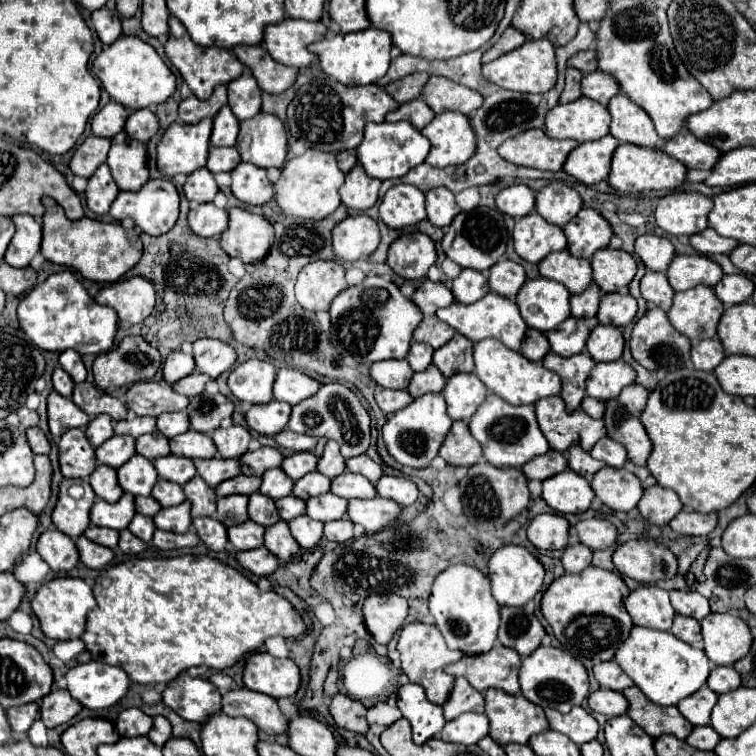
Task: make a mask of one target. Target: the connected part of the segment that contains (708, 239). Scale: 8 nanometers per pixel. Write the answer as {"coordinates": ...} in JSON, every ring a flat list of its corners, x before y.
{"coordinates":[[707,227,705,231,697,233,697,235,691,235,689,237,689,243,691,247,697,251,697,253,703,253,703,255,717,255,717,253,729,253,733,251,739,243,735,239,727,239,727,237,721,237,715,229]]}

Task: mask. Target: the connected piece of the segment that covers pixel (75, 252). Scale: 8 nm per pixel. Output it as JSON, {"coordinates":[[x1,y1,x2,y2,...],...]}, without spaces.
{"coordinates":[[43,197,45,215,43,215,43,243,40,253,51,263,71,267,79,271,85,279,97,283,115,283,129,269,133,269,141,259,141,241,133,231,127,231,119,223,103,223,93,219,71,221,65,217,65,211,51,197]]}

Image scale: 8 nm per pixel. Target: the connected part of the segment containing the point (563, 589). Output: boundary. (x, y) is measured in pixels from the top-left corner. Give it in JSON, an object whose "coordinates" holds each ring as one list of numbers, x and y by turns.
{"coordinates":[[591,565,581,573,565,573,555,579,541,597,541,613,551,625,557,641,573,657,609,661,633,627,633,621,623,607,627,595,629,589,623,583,621,575]]}

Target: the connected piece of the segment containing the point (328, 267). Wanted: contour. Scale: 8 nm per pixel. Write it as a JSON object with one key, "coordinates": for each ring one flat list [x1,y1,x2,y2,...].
{"coordinates":[[313,261,305,265,295,283,295,295,307,311,329,311,331,301,347,289,345,269,337,261]]}

